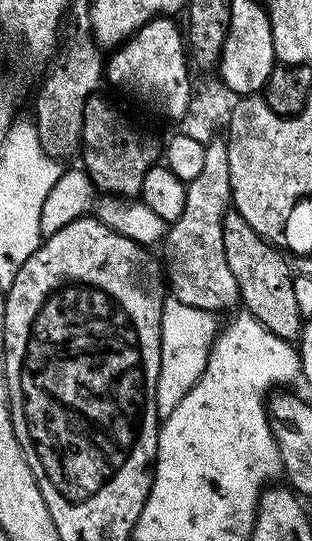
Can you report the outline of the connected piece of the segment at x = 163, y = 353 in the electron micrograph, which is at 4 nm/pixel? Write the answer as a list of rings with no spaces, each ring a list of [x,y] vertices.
[[[188,308],[183,315],[187,316],[165,314],[159,323],[160,366],[155,387],[155,413],[160,421],[169,418],[169,414],[177,410],[177,402],[181,402],[181,398],[193,390],[205,370],[215,338],[221,331],[220,321],[215,321],[214,315],[202,312],[200,308]]]

